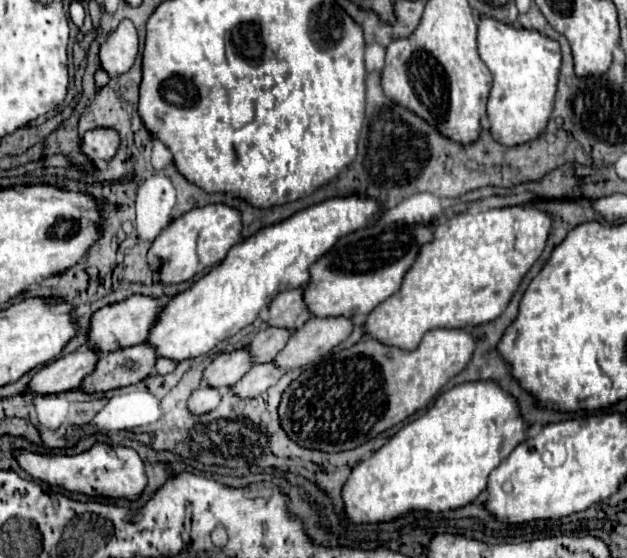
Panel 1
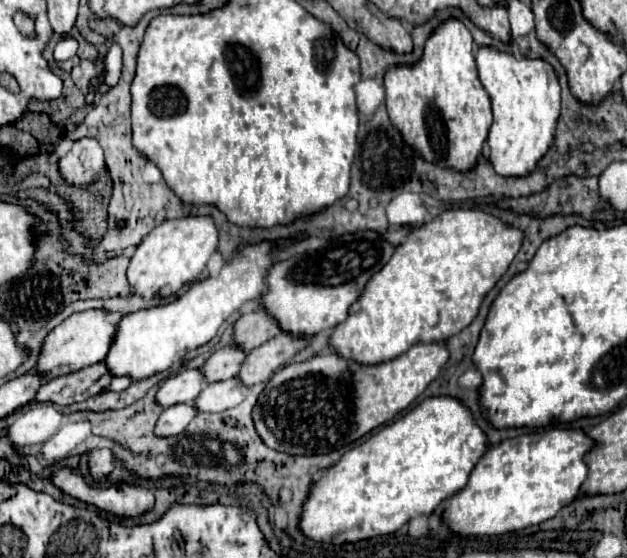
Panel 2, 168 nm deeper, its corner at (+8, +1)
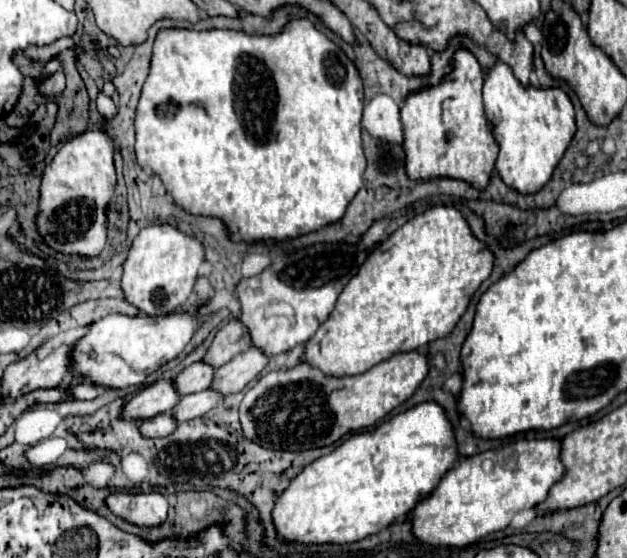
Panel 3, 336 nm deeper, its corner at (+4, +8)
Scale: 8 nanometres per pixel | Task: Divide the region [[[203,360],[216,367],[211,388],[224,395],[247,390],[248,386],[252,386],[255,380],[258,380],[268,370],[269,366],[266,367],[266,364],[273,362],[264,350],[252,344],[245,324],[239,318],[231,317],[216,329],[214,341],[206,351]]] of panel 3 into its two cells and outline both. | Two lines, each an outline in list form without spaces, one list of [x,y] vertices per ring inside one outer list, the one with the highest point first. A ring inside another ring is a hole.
[[[228,318],[216,329],[214,341],[206,351],[203,360],[216,369],[229,362],[240,352],[252,347],[248,328],[239,318]]]
[[[252,345],[216,369],[211,388],[224,395],[247,390],[268,370],[268,362],[273,362],[273,359],[264,350]]]

